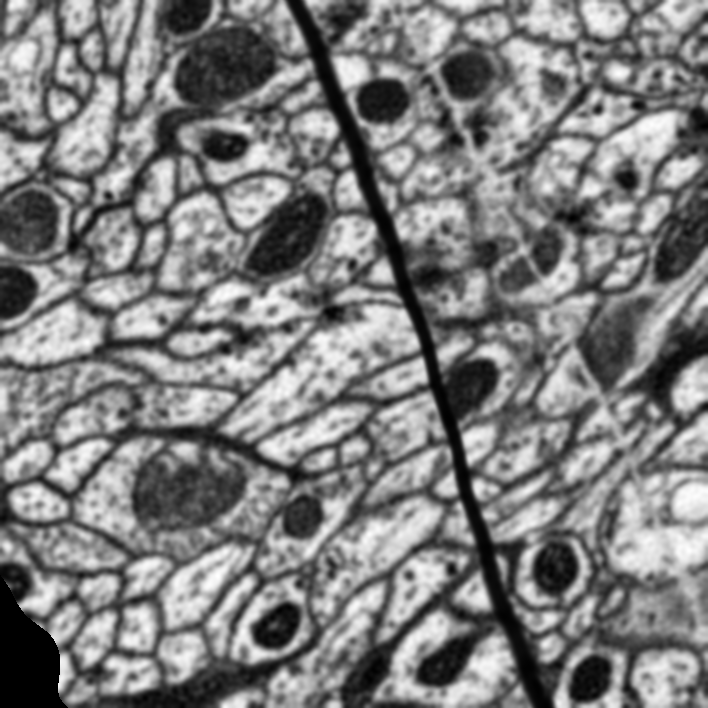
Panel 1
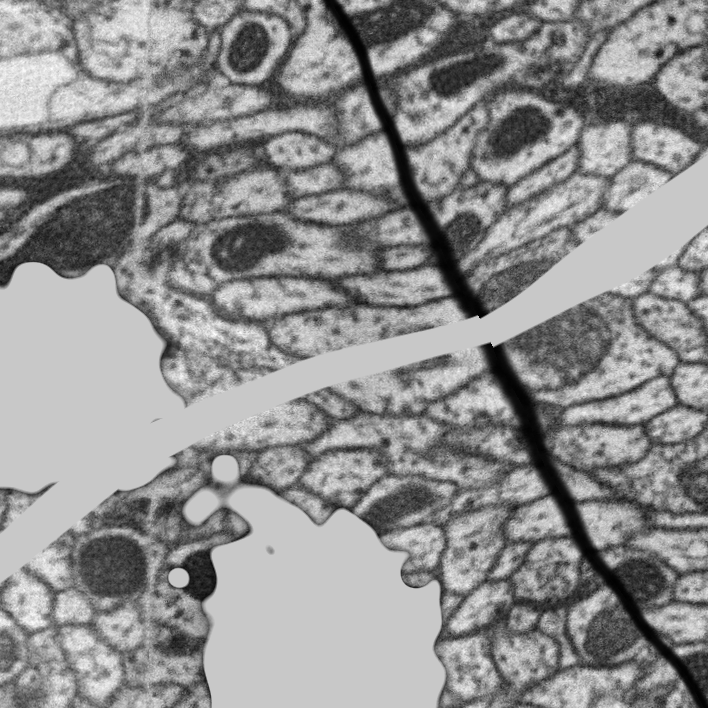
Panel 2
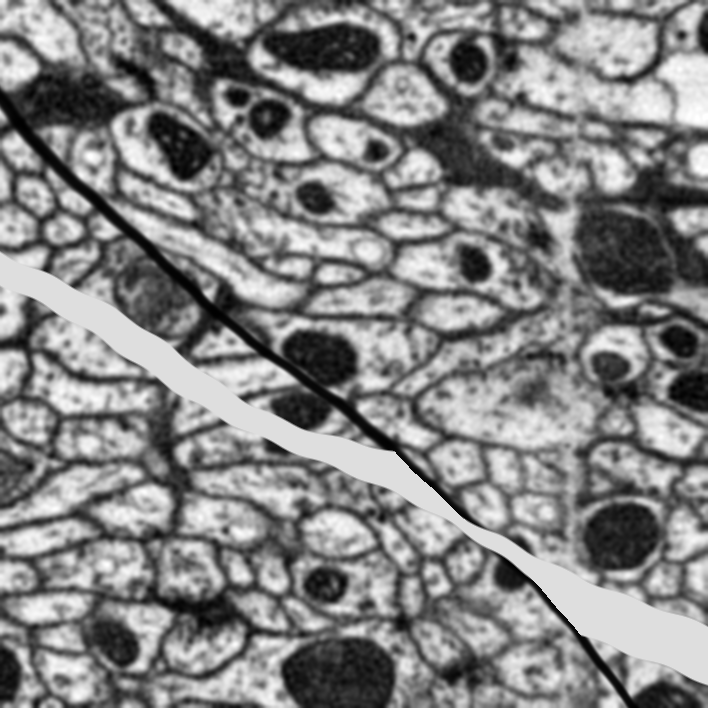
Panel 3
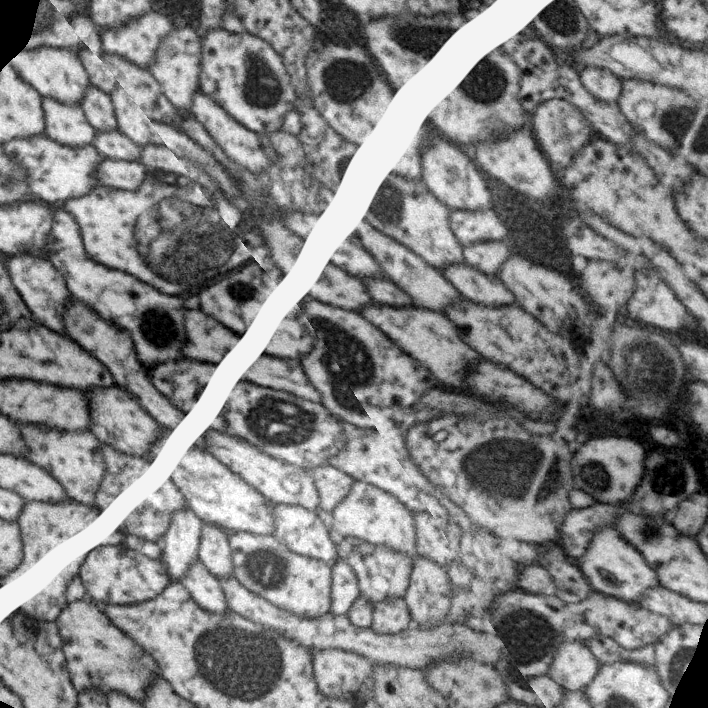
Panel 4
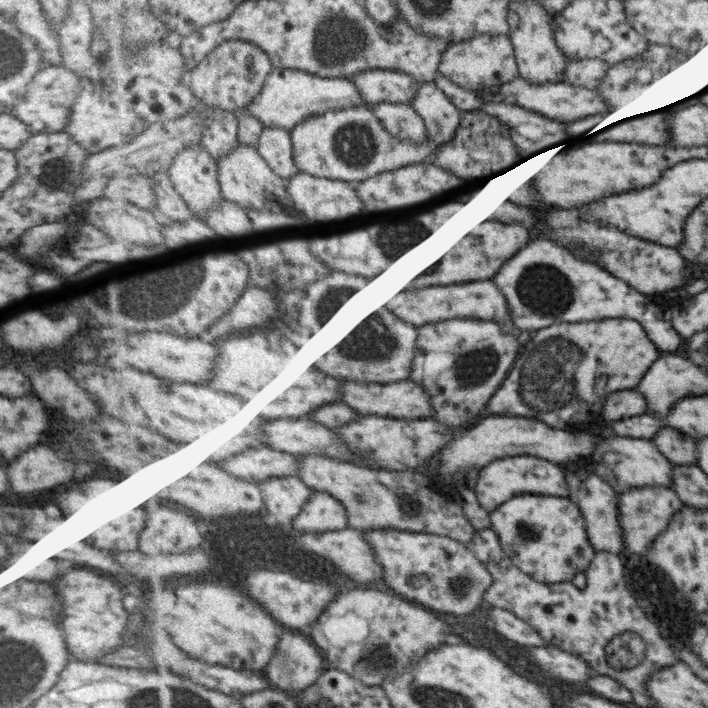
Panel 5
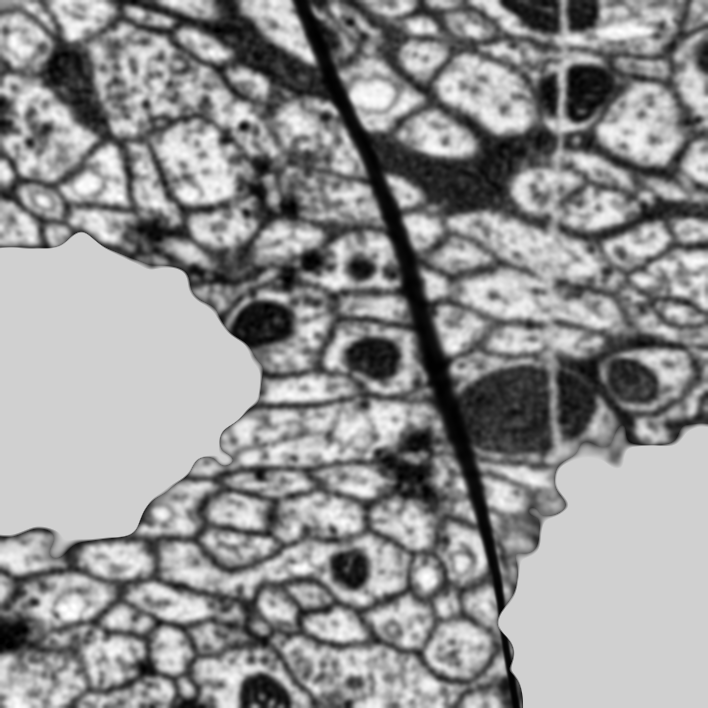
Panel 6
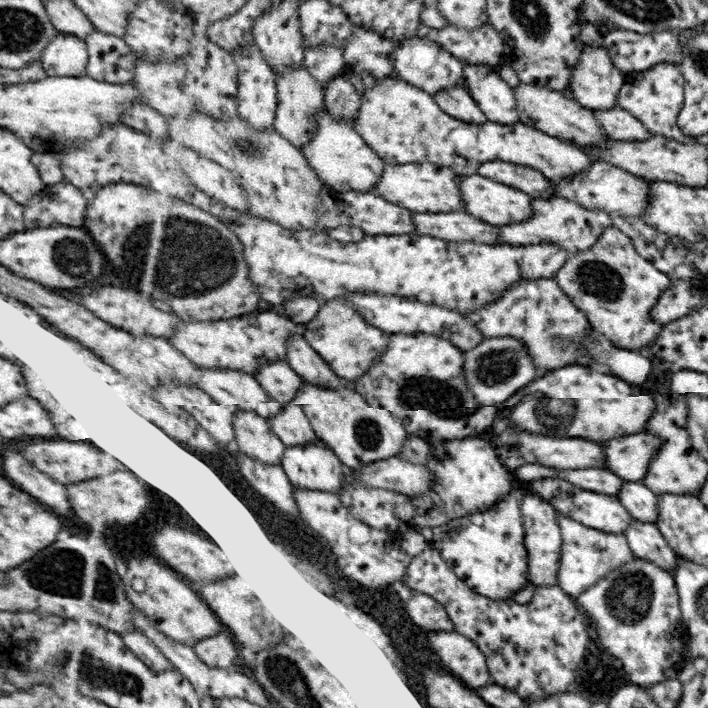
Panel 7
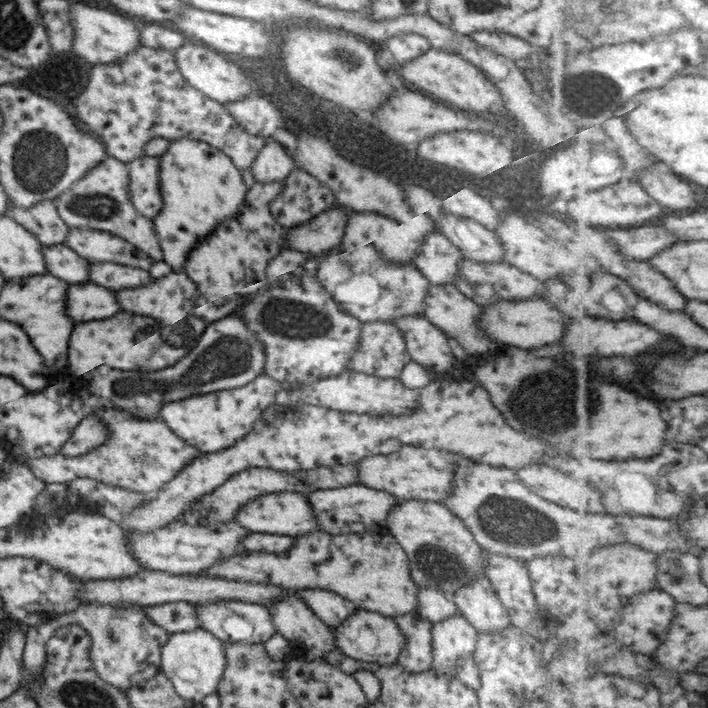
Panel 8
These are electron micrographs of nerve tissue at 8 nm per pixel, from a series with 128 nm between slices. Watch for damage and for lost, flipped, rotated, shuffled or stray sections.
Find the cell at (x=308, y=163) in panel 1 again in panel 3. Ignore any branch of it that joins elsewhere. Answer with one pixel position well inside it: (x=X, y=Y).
(x=411, y=594)

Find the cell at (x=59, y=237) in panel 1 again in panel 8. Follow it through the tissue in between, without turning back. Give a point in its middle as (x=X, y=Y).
(x=193, y=661)

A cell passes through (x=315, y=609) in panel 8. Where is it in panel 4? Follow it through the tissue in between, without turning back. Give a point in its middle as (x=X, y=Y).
(x=213, y=552)

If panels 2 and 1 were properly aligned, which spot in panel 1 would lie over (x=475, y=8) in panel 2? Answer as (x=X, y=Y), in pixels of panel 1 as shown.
(x=377, y=703)

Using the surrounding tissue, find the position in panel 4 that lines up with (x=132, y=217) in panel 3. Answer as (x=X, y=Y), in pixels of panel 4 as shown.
(x=185, y=118)

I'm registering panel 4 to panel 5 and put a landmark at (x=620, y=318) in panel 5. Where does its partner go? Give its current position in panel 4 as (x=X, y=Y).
(x=97, y=263)

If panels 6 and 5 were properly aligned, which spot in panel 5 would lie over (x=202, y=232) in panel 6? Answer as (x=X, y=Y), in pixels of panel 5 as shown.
(x=529, y=463)

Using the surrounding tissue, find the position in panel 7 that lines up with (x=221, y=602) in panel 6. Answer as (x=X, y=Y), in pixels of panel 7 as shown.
(x=551, y=125)

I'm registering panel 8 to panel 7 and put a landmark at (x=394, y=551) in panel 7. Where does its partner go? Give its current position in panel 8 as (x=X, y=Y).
(x=279, y=161)

